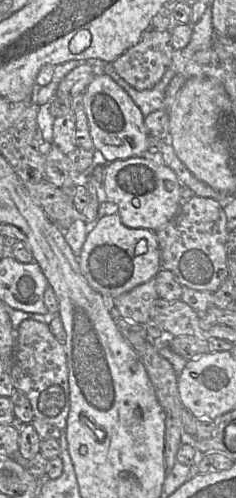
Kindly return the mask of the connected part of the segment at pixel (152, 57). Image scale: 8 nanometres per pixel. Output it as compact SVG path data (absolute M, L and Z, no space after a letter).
M150 30L112 65L130 86L136 90L148 90L163 77L173 51L170 31Z

